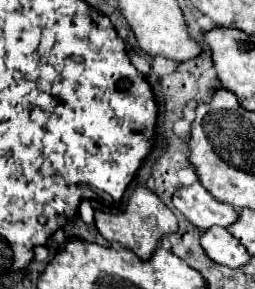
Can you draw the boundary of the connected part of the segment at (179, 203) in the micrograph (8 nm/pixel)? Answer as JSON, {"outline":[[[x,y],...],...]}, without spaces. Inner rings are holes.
{"outline":[[[198,181],[188,187],[178,187],[172,203],[184,217],[188,217],[190,223],[200,227],[202,231],[212,225],[228,227],[238,217],[238,211],[232,205],[216,201]]]}

